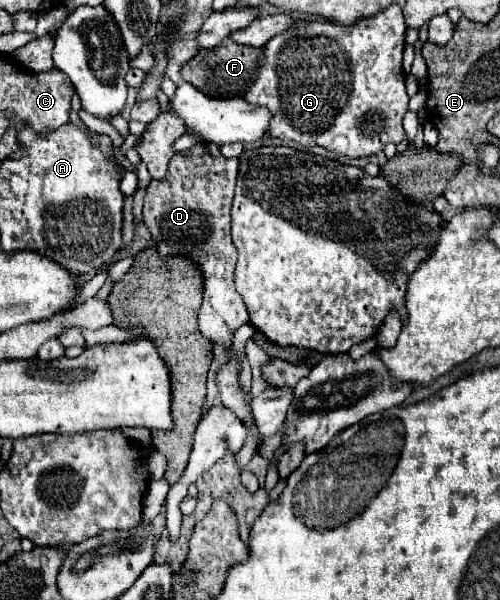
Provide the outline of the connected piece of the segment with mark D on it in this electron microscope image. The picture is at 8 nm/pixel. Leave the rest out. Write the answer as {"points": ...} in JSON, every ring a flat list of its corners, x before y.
{"points":[[196,144,172,158,168,176,150,180,144,196,144,222,162,254,184,254,204,272,200,332,214,344,232,346,234,330,246,324,248,308,234,286,236,248,230,240,230,208,238,178,238,158,224,158,216,144]]}

